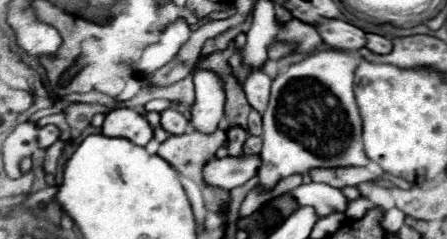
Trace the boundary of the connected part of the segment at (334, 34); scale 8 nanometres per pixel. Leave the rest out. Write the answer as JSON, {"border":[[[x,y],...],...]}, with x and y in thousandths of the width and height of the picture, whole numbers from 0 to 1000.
{"border":[[[723,84],[705,109],[723,176],[740,201],[772,218],[803,218],[817,192],[817,134],[767,92],[767,84]]]}

